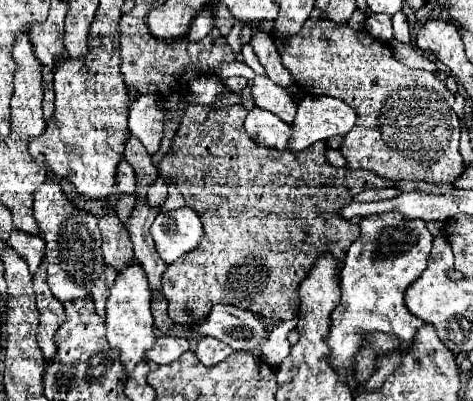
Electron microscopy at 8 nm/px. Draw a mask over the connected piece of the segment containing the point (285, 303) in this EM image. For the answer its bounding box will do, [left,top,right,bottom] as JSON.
[158,103,394,323]

